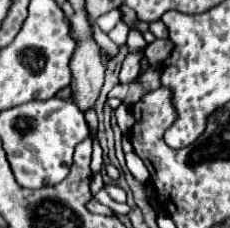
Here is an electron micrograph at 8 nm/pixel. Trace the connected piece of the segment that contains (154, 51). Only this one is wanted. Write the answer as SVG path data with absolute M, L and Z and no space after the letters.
M156 39L150 45L147 45L145 55L148 59L149 64L151 66L158 66L165 61L169 54L171 54L173 50L173 43L171 40L166 39Z

